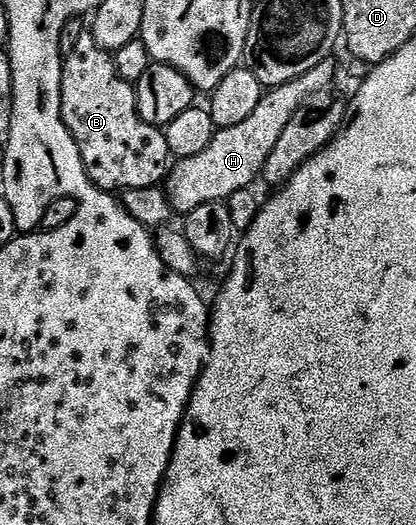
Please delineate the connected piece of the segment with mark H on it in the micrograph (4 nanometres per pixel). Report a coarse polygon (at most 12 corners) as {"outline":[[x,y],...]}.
{"outline":[[331,60],[268,89],[245,124],[165,179],[174,213],[257,182],[285,124],[337,78]]}

